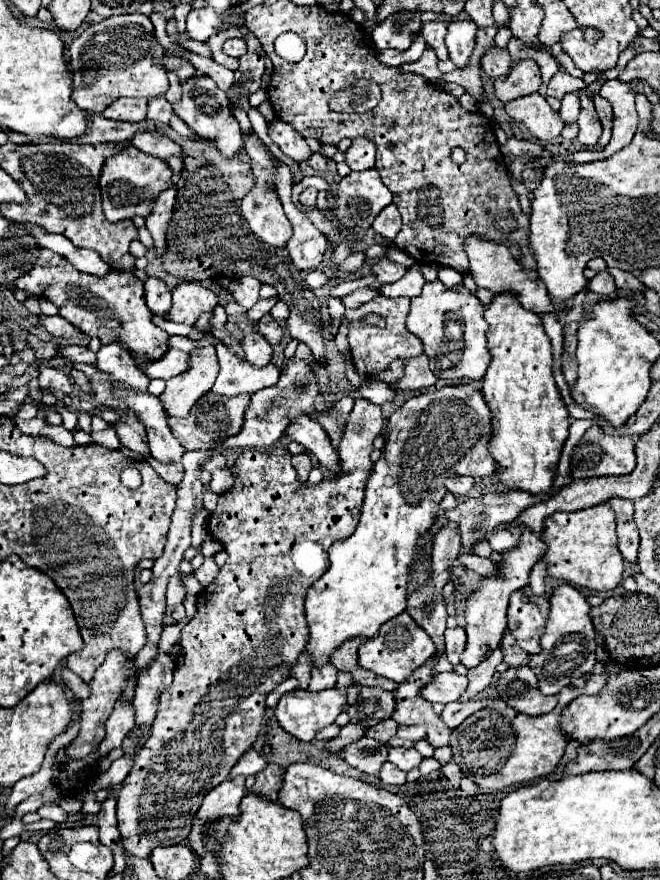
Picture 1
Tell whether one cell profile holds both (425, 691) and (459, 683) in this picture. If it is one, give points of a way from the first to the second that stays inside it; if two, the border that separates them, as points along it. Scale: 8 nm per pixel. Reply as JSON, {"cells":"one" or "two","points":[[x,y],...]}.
{"cells":"one","points":[[435,694]]}

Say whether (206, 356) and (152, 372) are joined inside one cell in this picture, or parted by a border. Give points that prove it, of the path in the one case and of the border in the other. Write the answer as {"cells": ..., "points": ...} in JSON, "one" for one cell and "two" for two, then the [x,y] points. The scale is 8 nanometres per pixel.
{"cells":"two","points":[[166,381],[171,380],[175,377],[179,377],[180,374],[183,374],[186,370],[188,370],[188,366],[190,363],[189,355]]}

